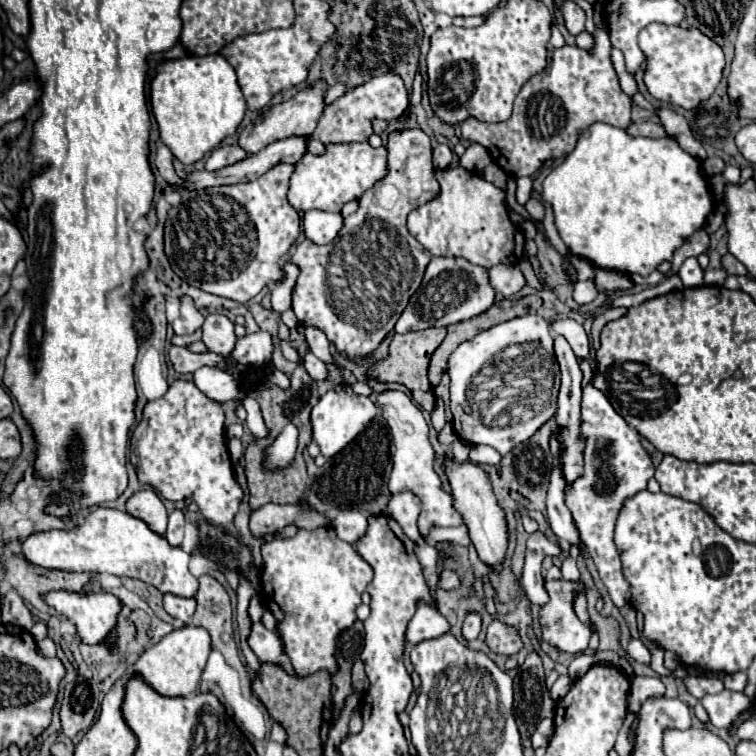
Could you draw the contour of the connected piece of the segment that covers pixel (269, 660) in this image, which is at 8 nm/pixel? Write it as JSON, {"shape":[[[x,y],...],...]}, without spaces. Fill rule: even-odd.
{"shape":[[[255,596],[255,600],[251,600],[251,608],[249,608],[249,616],[253,620],[253,628],[251,628],[251,636],[249,636],[249,644],[251,644],[251,650],[259,656],[261,662],[265,664],[275,664],[279,668],[283,668],[289,676],[297,678],[295,670],[293,670],[293,664],[285,652],[285,644],[283,640],[267,630],[263,624],[261,624],[261,614],[263,614],[263,602],[259,600],[259,596]]]}

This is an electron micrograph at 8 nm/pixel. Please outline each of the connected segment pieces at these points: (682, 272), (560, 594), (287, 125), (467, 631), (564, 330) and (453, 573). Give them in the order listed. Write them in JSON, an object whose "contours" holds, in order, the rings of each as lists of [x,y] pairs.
{"contours":[[[[687,258],[683,266],[679,268],[679,278],[685,288],[697,288],[703,286],[703,270],[697,262],[697,258]]],[[[555,580],[545,584],[551,600],[541,608],[543,638],[561,652],[583,652],[589,644],[589,628],[579,622],[573,610],[573,600],[577,594],[585,592],[583,582],[575,584],[567,580]]],[[[315,80],[313,86],[307,86],[305,90],[297,92],[293,98],[285,100],[283,104],[277,104],[277,106],[271,106],[269,110],[265,110],[261,116],[259,116],[259,122],[255,124],[255,130],[243,130],[239,134],[239,146],[247,152],[247,154],[257,154],[261,152],[267,144],[275,142],[275,140],[281,140],[283,136],[309,136],[323,110],[325,110],[325,92],[327,92],[327,82],[325,80]]],[[[469,614],[463,622],[463,638],[465,640],[475,640],[481,632],[481,616],[479,614]]],[[[563,318],[563,320],[555,320],[551,324],[551,330],[553,334],[559,334],[559,336],[565,336],[567,342],[571,344],[575,356],[579,358],[589,358],[589,352],[591,352],[591,346],[589,346],[589,338],[583,330],[583,326],[571,318]]],[[[443,570],[439,576],[439,586],[443,590],[455,590],[461,586],[461,574],[457,570]]]]}

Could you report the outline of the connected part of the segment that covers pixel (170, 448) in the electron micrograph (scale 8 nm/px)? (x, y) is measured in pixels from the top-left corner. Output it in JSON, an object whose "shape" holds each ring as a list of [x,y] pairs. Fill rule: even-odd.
{"shape":[[[177,380],[165,396],[147,402],[143,420],[131,434],[131,446],[139,458],[129,460],[139,480],[155,488],[165,500],[179,502],[193,498],[201,514],[229,534],[233,516],[243,500],[243,490],[233,474],[223,422],[223,410],[215,400],[203,396],[193,382]]]}

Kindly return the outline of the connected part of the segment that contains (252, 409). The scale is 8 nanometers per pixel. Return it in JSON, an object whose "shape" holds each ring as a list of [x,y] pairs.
{"shape":[[[247,394],[247,396],[243,398],[243,406],[245,406],[245,410],[247,410],[247,420],[245,420],[245,424],[247,424],[247,428],[251,430],[251,434],[253,434],[255,438],[267,438],[267,436],[269,436],[269,428],[267,428],[265,422],[263,422],[259,402],[257,402],[253,396]]]}

